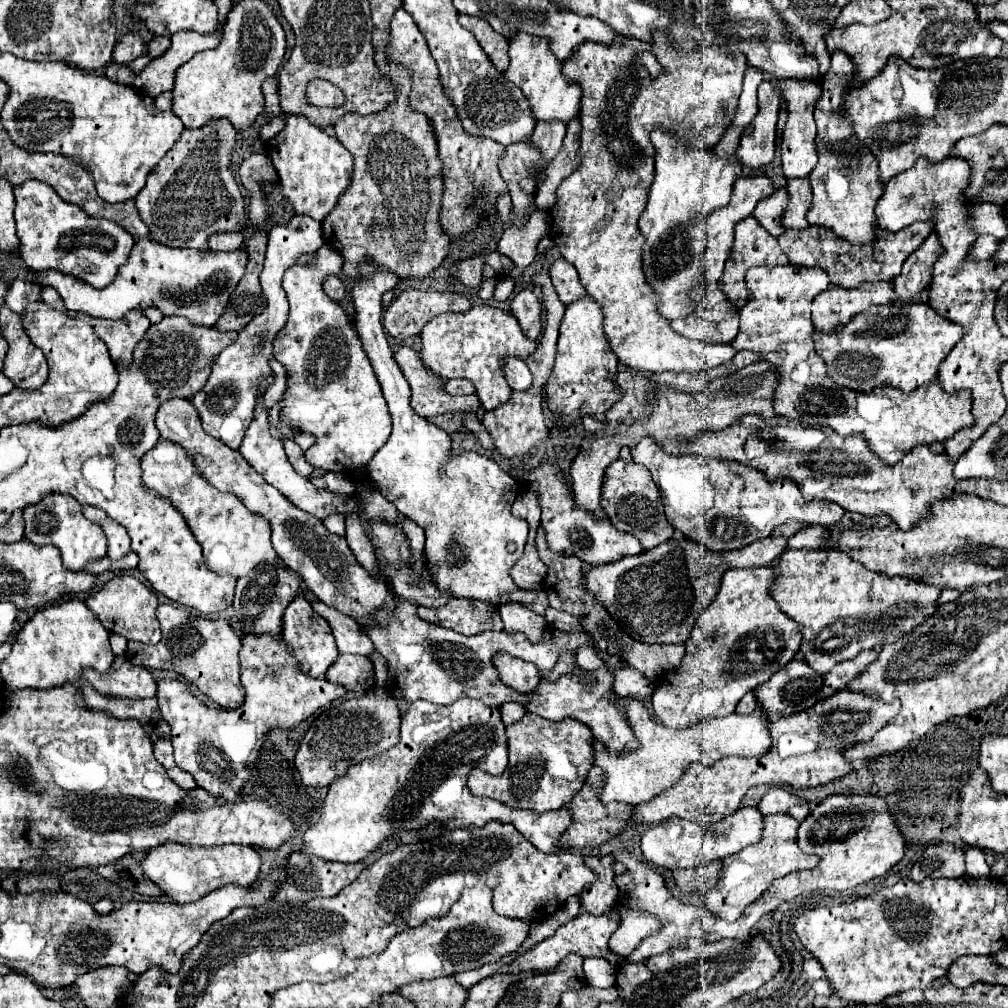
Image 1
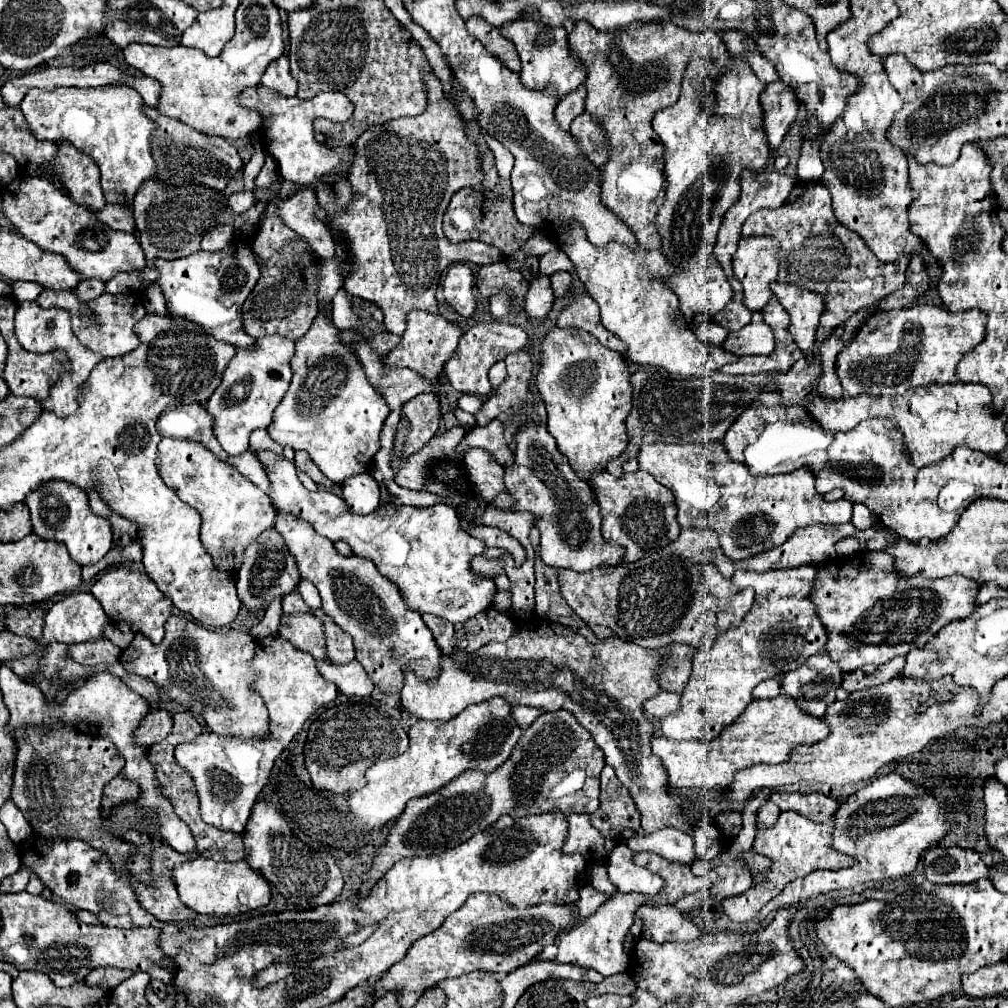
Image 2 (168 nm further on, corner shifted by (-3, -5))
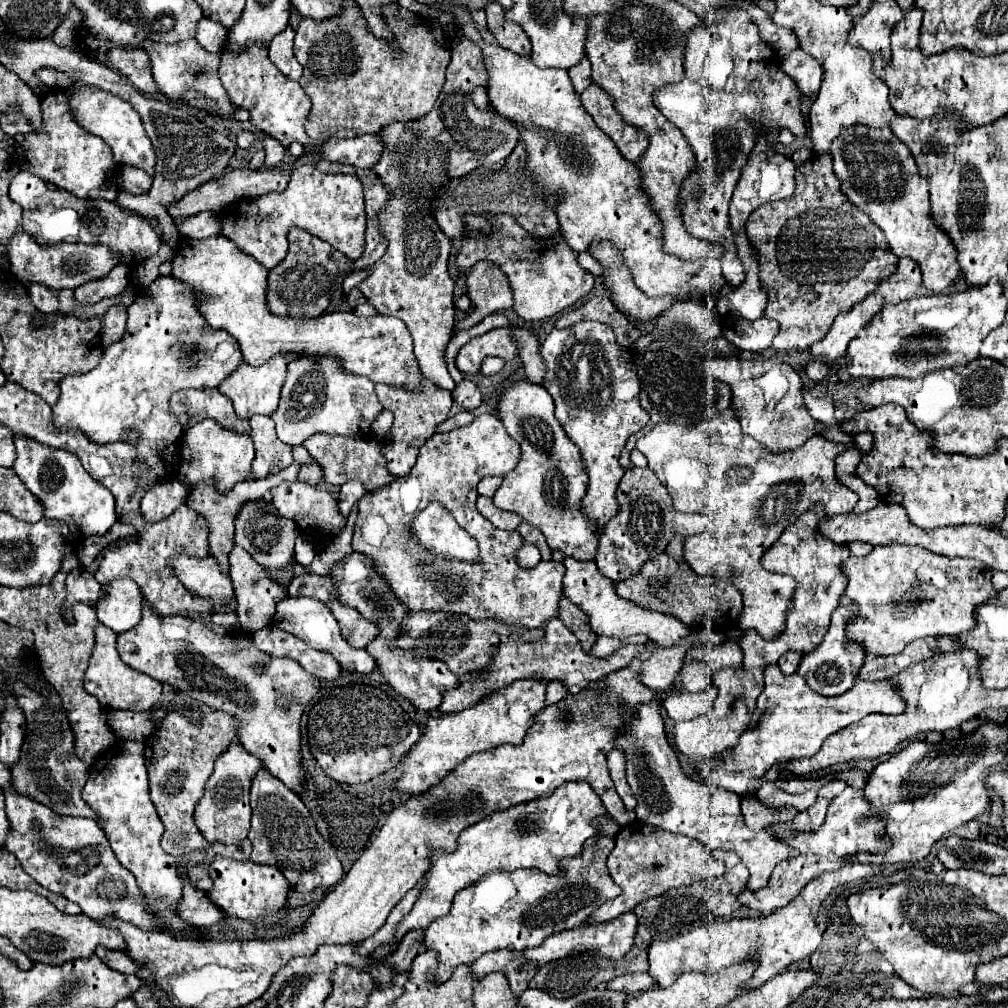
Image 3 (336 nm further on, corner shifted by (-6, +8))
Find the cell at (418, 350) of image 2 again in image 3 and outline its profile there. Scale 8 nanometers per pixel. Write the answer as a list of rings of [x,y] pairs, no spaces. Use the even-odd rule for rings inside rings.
[[[422,374],[420,390],[406,392],[406,388],[398,388],[398,386],[390,386],[390,384],[376,384],[376,394],[378,394],[378,400],[382,402],[382,406],[394,414],[394,424],[382,440],[382,454],[386,456],[388,470],[392,474],[406,476],[416,462],[420,446],[434,434],[434,428],[448,418],[448,412],[452,406],[452,396],[448,390],[442,390],[434,380],[426,378],[424,374]]]

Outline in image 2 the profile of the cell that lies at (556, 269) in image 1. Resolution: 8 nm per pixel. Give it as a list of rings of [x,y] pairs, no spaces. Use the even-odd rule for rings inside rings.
[[[587,293],[573,295],[573,303],[569,307],[565,307],[565,311],[559,315],[557,327],[585,329],[585,331],[593,333],[605,347],[609,347],[617,353],[623,353],[623,341],[619,341],[617,337],[611,337],[611,333],[607,333],[607,329],[603,327],[601,319],[599,319],[599,307]]]

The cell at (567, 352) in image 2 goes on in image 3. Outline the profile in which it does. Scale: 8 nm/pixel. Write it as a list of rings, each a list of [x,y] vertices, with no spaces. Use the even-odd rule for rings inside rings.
[[[578,322],[572,328],[554,328],[542,342],[540,354],[546,366],[542,386],[554,398],[556,418],[566,436],[580,448],[590,478],[582,508],[596,528],[602,530],[608,518],[618,512],[616,488],[624,476],[618,456],[626,440],[650,420],[638,402],[640,384],[634,352],[618,346],[610,326],[600,322]]]

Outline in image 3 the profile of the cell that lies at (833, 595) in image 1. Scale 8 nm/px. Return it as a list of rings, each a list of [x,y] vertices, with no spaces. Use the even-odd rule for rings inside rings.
[[[874,546],[874,550],[864,556],[850,556],[842,562],[842,572],[848,578],[844,600],[858,608],[854,616],[848,618],[846,636],[860,644],[866,654],[872,656],[890,656],[902,652],[908,642],[928,636],[954,636],[974,626],[974,610],[982,602],[994,596],[994,586],[990,582],[992,570],[978,560],[966,558],[944,558],[922,546]]]

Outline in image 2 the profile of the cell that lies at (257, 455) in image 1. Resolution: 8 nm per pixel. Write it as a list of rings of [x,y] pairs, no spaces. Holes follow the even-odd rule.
[[[255,451],[271,481],[271,503],[277,511],[295,515],[315,527],[315,531],[329,541],[345,541],[357,557],[371,559],[375,567],[389,577],[401,591],[407,607],[419,613],[433,613],[451,623],[471,619],[475,613],[485,611],[497,591],[493,579],[479,577],[471,569],[473,557],[485,551],[483,541],[467,535],[455,511],[437,503],[425,509],[405,505],[383,505],[369,515],[349,513],[347,503],[331,491],[307,491],[295,473],[295,465],[279,459],[273,451]]]

